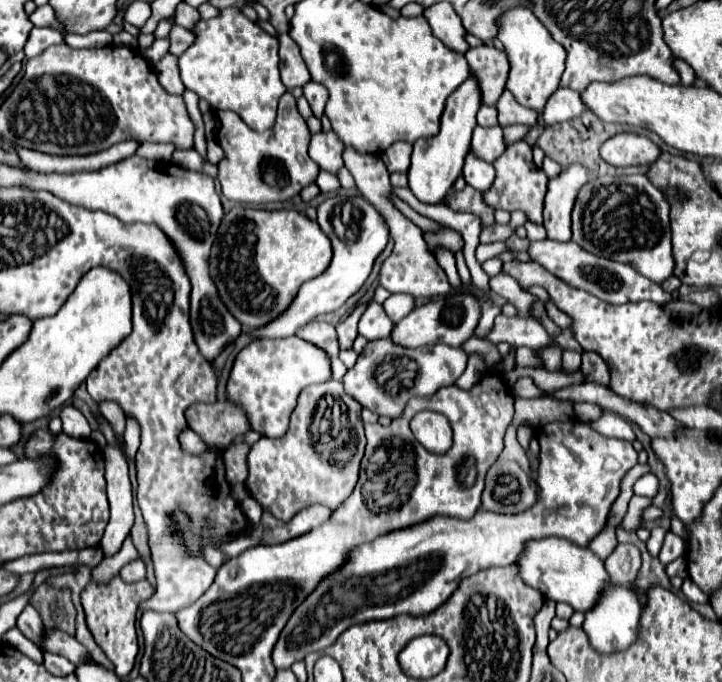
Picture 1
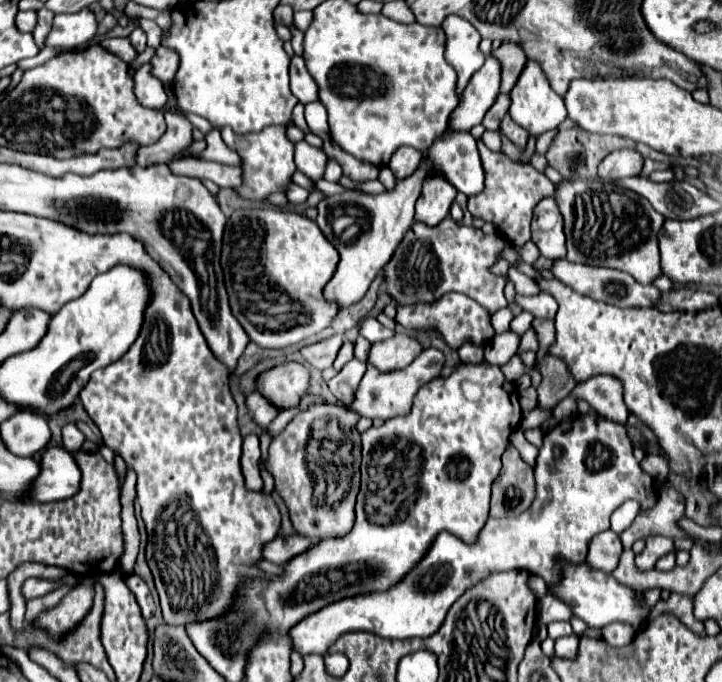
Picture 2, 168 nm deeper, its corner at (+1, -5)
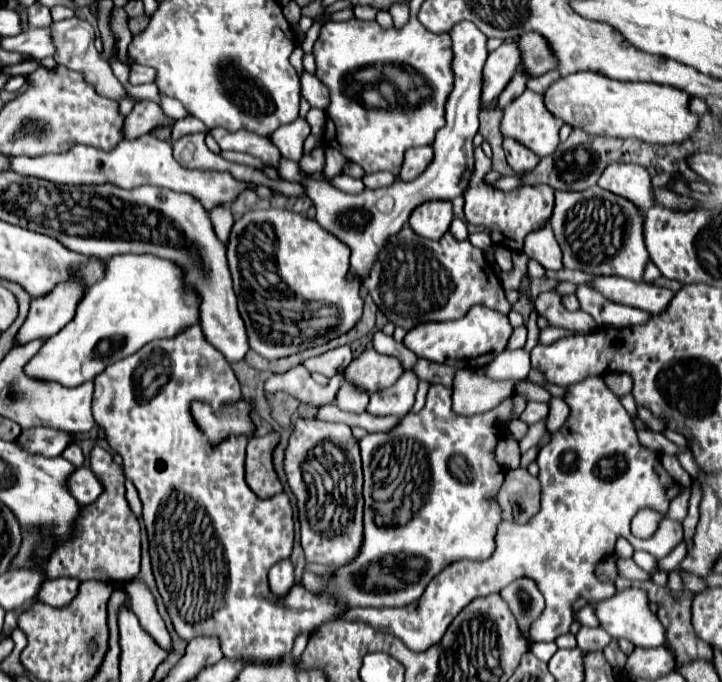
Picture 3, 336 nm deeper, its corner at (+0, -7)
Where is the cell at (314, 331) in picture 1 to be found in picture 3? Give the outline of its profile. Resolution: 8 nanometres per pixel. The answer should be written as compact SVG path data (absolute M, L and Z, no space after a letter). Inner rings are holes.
M339 346L339 348L327 350L325 354L307 358L307 360L303 362L303 366L305 366L309 372L321 372L321 374L325 374L327 378L331 378L333 374L337 374L339 370L343 370L349 362L351 362L351 350L349 350L349 346Z

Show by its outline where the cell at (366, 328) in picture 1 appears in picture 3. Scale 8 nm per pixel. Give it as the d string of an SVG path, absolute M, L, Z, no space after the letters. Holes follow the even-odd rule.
M381 330L373 334L373 346L375 346L375 350L379 350L379 352L383 352L383 354L395 354L395 356L405 356L405 358L409 358L409 364L407 364L407 366L415 366L415 362L417 362L417 356L413 354L413 364L411 364L411 354L409 354L409 350L403 348L393 336L387 336L387 334L383 334Z

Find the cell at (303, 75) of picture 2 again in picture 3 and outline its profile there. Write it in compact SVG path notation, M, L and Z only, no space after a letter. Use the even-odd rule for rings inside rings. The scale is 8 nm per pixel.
M303 70L303 74L301 74L301 96L313 108L319 108L319 110L325 110L327 108L329 90L315 78L315 74L311 74L307 70Z

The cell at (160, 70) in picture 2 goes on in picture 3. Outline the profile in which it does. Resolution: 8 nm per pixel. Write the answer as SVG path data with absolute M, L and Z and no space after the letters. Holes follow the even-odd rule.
M133 64L133 66L131 66L129 82L131 82L131 84L147 84L147 82L155 82L155 76L157 76L157 70L153 70L151 66Z

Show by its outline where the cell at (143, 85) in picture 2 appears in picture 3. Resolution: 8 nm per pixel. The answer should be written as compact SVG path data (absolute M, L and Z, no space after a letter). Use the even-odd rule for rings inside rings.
M141 100L133 108L133 112L125 120L125 138L135 138L151 132L157 124L169 122L173 124L175 120L163 112L163 108L153 102L153 100Z

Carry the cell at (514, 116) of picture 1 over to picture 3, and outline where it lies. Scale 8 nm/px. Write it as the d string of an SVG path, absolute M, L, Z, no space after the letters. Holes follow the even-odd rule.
M503 138L503 150L505 150L505 156L507 156L509 166L515 172L529 172L539 162L539 158L531 150L527 150L523 144L519 144L513 138Z

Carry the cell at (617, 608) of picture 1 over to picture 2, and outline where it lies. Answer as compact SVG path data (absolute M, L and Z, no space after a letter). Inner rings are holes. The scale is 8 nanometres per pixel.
M608 624L606 628L602 628L602 636L610 646L626 646L634 640L634 628L628 624Z

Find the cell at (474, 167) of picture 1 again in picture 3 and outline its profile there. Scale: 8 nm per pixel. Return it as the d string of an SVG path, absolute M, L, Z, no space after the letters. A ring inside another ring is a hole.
M459 22L449 32L453 40L453 74L455 74L455 86L447 98L447 124L441 128L435 136L433 146L433 160L427 166L427 170L411 180L395 180L389 188L375 188L375 190L363 190L361 194L345 194L337 188L333 188L327 182L319 180L303 180L307 196L313 200L317 208L317 222L321 228L337 236L343 244L351 250L351 268L347 272L349 280L363 282L379 252L387 246L389 238L395 236L401 226L409 220L411 212L427 202L427 200L453 200L457 196L463 196L463 192L469 186L469 178L475 170L475 158L473 158L473 136L479 130L479 94L481 94L481 70L487 60L487 38L471 24L471 22Z

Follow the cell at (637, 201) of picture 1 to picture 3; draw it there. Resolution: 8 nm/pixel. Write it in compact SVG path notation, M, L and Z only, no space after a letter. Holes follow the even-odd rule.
M599 186L581 192L555 192L551 226L563 250L563 266L569 270L581 270L591 276L619 274L635 282L643 280L645 266L651 260L643 238L643 220L645 212L631 200Z

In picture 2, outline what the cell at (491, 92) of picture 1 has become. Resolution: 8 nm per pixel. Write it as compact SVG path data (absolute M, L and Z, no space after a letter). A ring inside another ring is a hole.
M504 42L498 50L492 52L492 56L496 56L500 60L500 64L502 64L500 92L510 92L514 88L518 76L522 74L522 68L526 66L528 56L520 48L520 44L514 44L514 42Z

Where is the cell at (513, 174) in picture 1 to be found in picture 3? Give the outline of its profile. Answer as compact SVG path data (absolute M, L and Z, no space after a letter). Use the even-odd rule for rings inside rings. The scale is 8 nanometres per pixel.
M475 148L475 172L471 176L469 188L463 194L465 198L465 220L469 224L479 224L489 228L493 244L509 250L509 252L521 252L525 236L545 224L553 210L553 188L547 184L537 186L519 186L511 192L503 192L491 184L485 182L485 174L491 172L491 158L483 154L483 150Z

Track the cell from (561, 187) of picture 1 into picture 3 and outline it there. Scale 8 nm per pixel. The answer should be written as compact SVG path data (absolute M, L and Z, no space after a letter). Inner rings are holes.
M549 222L543 228L537 228L527 234L523 252L529 258L535 258L543 268L549 268L549 270L563 268L563 252L555 240L555 234Z

